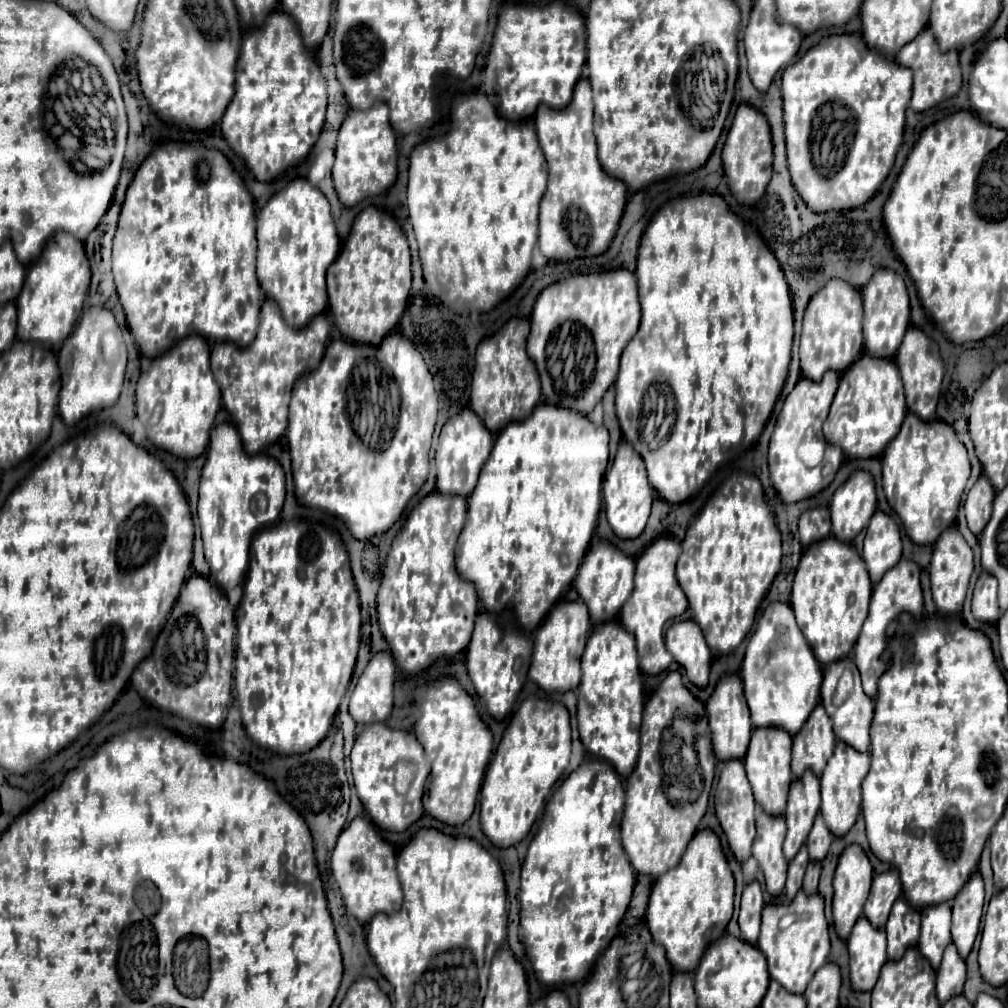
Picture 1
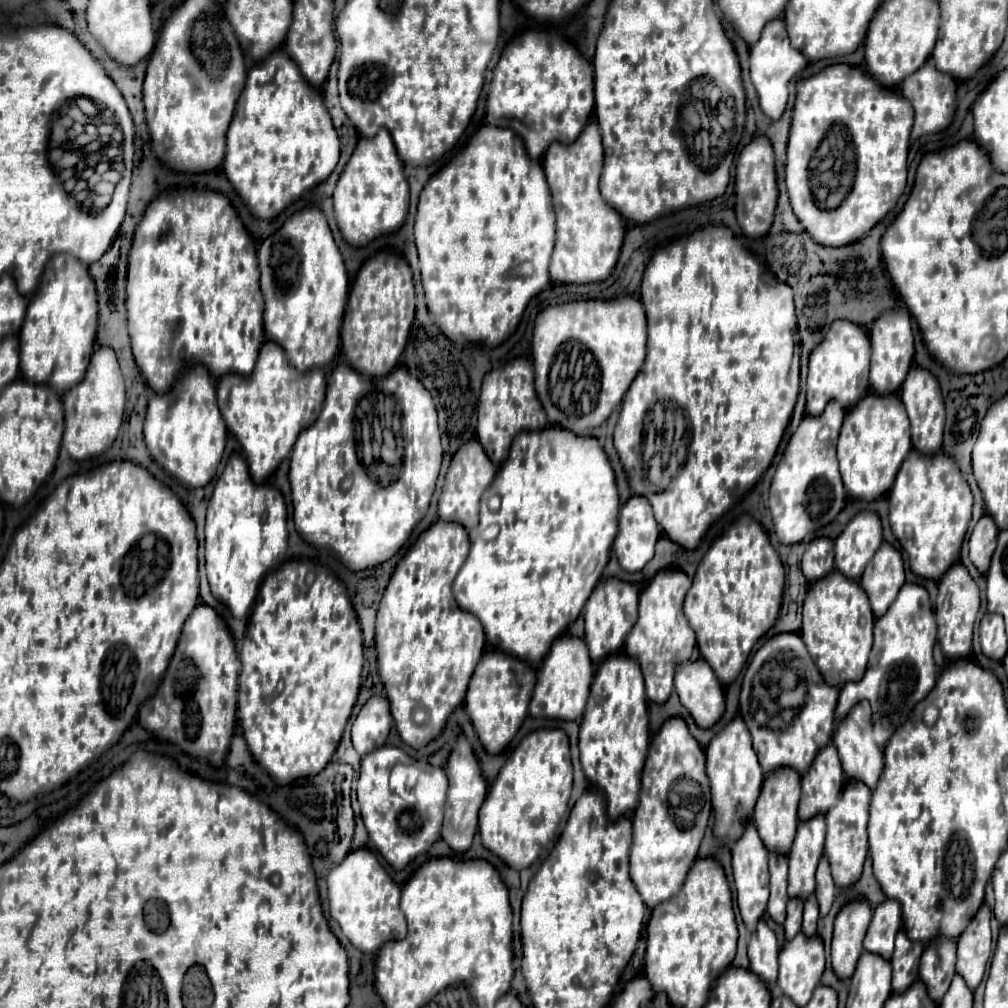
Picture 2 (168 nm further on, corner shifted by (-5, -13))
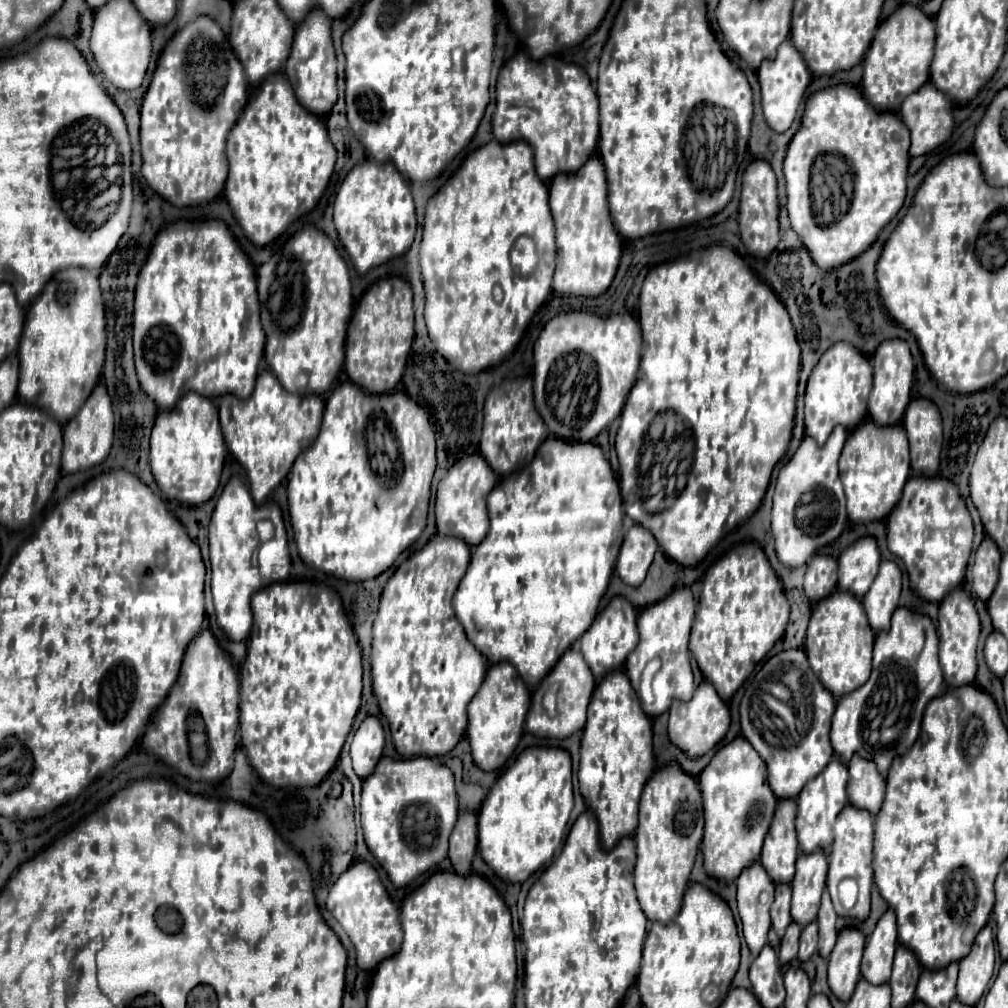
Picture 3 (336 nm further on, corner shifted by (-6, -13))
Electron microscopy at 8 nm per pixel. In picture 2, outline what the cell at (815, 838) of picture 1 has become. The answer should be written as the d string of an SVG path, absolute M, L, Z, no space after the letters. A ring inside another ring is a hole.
M822 855L816 871L816 897L820 905L820 915L826 915L830 911L834 893L836 893L836 883L830 873L830 863L828 863L828 857Z

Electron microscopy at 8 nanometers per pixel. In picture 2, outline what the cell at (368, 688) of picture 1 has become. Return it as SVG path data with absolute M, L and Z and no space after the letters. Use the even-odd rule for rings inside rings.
M372 695L352 723L352 743L360 755L382 747L392 727L390 701L384 695Z

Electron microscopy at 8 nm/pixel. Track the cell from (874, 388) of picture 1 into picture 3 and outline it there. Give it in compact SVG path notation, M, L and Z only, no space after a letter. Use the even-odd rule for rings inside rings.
M865 421L857 429L853 429L847 437L847 443L845 443L841 459L839 459L839 475L841 475L841 483L845 487L849 521L871 523L871 521L885 519L891 513L891 509L895 509L895 505L899 503L899 497L903 493L903 485L907 483L907 479L911 475L909 445L907 445L907 435L903 433L903 427L895 425L895 427L883 429L883 427L877 427L873 421Z

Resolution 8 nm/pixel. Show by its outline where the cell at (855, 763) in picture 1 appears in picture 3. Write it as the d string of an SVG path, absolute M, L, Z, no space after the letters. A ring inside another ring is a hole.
M847 805L837 821L835 821L835 841L829 851L829 875L827 875L827 889L831 893L835 911L839 917L853 917L859 921L865 921L871 913L871 887L873 887L873 817L867 811L855 809L853 805ZM851 877L859 885L859 899L853 909L843 909L837 897L837 885L841 879Z

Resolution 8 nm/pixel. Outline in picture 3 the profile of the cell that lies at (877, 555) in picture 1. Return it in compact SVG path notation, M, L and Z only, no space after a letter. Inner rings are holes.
M881 561L879 573L863 597L863 607L867 611L869 625L875 633L889 629L891 615L897 609L897 601L901 595L901 571L893 561Z

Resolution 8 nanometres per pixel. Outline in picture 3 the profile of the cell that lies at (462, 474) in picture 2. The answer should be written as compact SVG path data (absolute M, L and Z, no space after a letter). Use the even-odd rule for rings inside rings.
M469 455L457 461L437 487L437 533L459 537L467 541L467 545L479 545L479 541L487 537L487 495L495 485L497 475L487 465L487 461L483 461L481 455Z

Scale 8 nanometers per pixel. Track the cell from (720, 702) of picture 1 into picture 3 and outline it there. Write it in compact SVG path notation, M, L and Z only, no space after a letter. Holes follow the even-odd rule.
M737 737L719 749L703 769L699 775L699 789L705 811L705 833L701 841L705 873L717 881L733 883L743 869L751 867L759 859L763 839L777 805L777 797L767 785L767 767L751 743L745 737ZM757 803L761 803L761 817L755 825L749 825L749 813Z

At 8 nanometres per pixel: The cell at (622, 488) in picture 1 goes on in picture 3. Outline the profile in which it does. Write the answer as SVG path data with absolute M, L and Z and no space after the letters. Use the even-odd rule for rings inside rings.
M633 525L623 541L617 557L617 575L629 587L639 587L647 577L655 551L659 549L651 531Z

